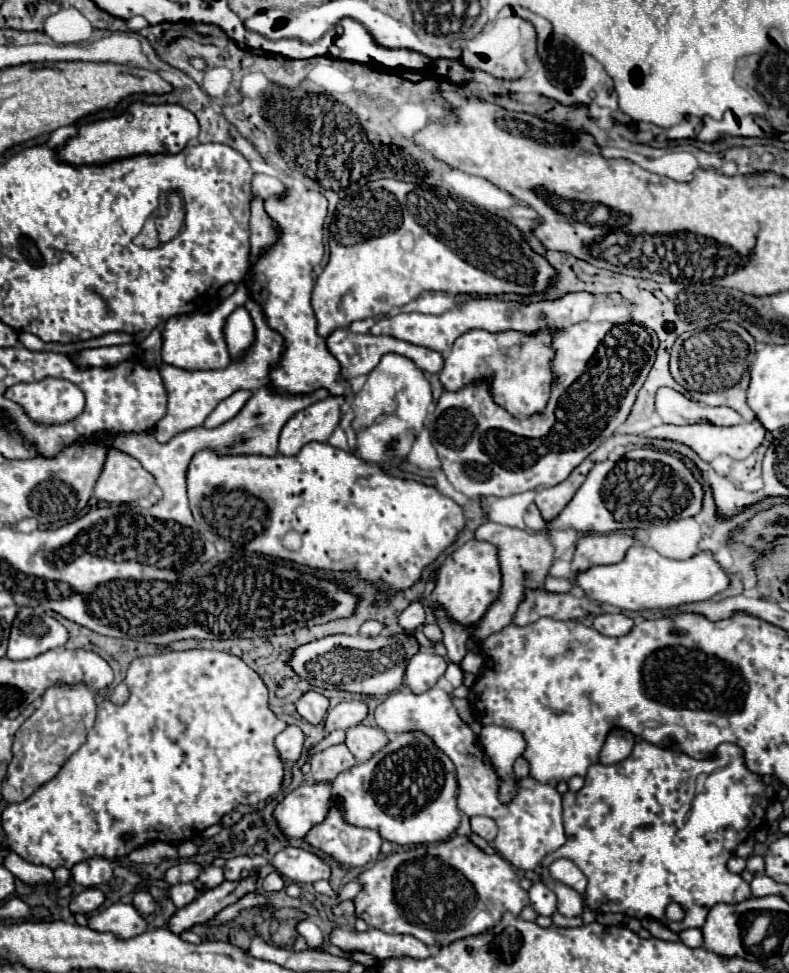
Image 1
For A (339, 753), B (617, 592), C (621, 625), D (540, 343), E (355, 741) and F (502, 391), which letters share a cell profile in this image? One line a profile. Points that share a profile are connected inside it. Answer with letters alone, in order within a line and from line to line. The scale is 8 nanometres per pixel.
A
B
C
D F
E

